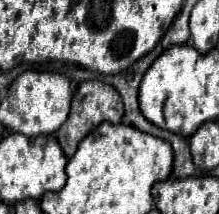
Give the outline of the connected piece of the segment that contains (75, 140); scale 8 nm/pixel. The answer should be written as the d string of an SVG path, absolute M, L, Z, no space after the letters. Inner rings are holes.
M88 80L88 82L82 82L74 96L72 96L72 108L70 108L70 116L68 120L60 126L56 138L58 138L58 144L62 148L62 152L66 154L66 158L72 158L78 144L88 136L88 132L92 132L100 122L112 122L112 124L118 124L124 116L124 104L120 100L120 94L116 92L116 88L112 88L110 84L102 82L102 80Z

